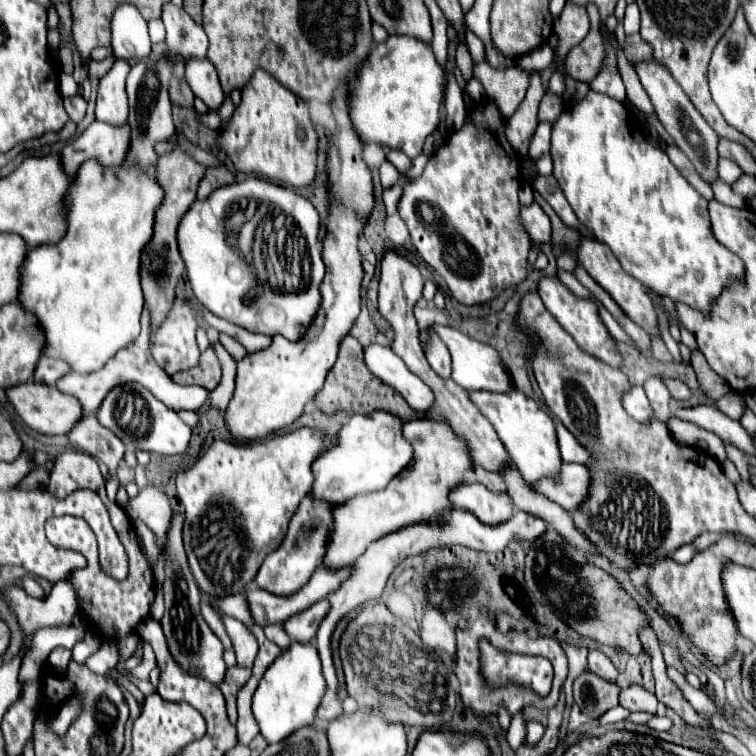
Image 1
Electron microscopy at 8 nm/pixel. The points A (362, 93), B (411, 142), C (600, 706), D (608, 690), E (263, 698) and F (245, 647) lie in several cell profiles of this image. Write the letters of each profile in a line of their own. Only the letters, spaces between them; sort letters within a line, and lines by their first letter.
A B
C D
E
F

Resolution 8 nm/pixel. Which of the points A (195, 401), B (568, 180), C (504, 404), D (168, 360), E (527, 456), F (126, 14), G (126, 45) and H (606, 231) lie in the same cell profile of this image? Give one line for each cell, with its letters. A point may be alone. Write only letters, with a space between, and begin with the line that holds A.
A
B H
C E
D
F G

